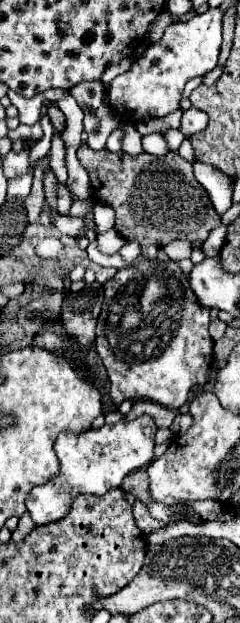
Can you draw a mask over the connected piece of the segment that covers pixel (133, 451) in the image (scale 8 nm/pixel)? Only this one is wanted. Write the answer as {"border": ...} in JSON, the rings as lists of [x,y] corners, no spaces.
{"border":[[[142,415],[130,423],[120,421],[116,425],[102,425],[100,429],[88,429],[84,433],[60,433],[54,451],[60,461],[60,471],[50,479],[50,483],[44,483],[40,487],[34,487],[28,493],[26,509],[36,525],[48,525],[64,517],[64,513],[70,511],[72,499],[78,495],[104,495],[110,489],[120,487],[122,479],[148,465],[152,461],[152,449],[154,449],[154,433],[156,425],[148,415]]]}

